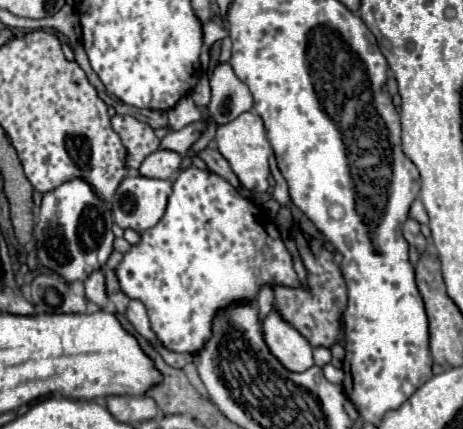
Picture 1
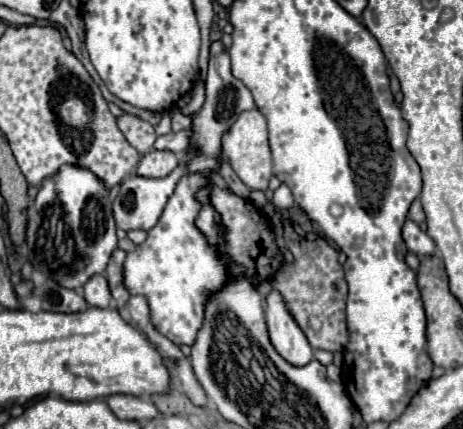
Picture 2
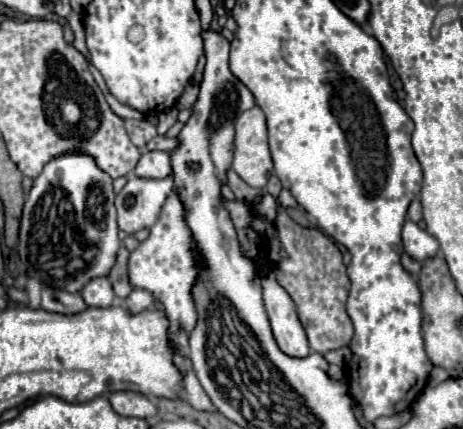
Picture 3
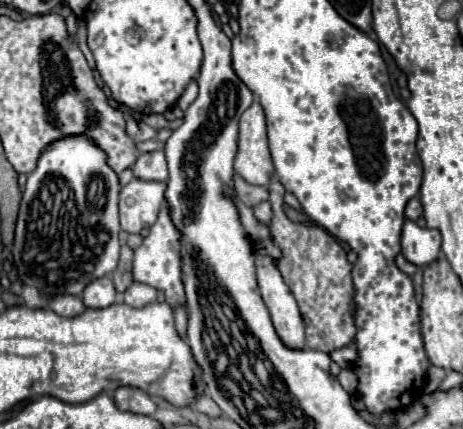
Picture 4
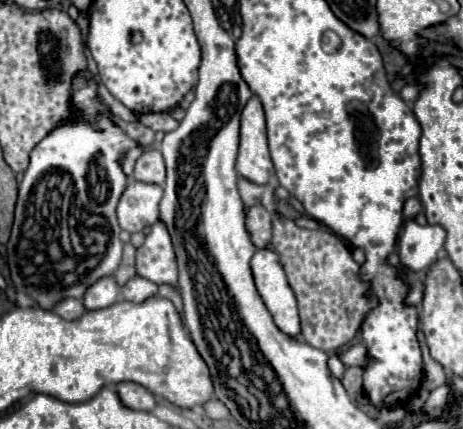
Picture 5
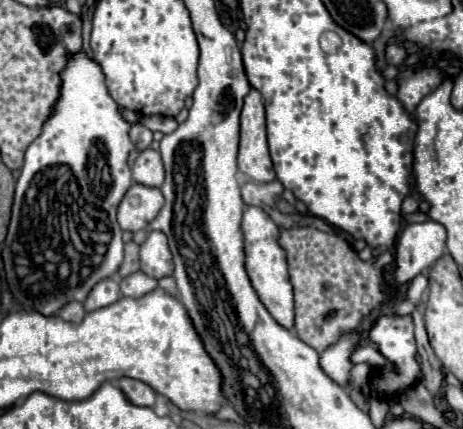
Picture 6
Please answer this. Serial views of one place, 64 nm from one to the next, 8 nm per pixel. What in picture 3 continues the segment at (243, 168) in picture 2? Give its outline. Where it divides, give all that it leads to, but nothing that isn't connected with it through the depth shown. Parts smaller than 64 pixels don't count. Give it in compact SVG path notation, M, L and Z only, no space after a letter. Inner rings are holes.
M254 106L242 112L236 120L234 136L234 160L232 170L252 188L264 190L272 176L272 158L266 138L264 112Z

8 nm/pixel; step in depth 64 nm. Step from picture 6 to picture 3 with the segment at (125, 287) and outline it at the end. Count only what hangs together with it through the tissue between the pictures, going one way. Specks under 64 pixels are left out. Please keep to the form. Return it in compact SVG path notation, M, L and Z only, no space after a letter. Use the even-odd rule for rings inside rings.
M134 288L134 290L130 292L130 296L124 300L124 306L126 306L132 314L140 314L140 312L144 312L146 308L150 308L152 304L154 304L154 300L152 300L150 292L140 290L140 288Z

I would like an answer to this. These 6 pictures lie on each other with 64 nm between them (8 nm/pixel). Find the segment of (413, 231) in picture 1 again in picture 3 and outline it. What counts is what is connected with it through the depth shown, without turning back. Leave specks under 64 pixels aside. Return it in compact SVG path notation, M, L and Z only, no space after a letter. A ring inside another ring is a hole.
M406 220L404 228L402 228L402 242L404 242L404 250L418 262L422 262L424 258L434 256L438 252L436 238L430 236L426 230L422 230L412 220Z

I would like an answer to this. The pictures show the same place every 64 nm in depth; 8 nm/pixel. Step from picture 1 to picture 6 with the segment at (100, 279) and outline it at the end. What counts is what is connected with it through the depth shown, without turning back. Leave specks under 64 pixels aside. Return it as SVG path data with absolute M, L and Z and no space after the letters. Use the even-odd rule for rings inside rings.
M104 278L90 290L90 294L84 300L84 308L86 308L86 312L92 312L92 310L114 304L118 298L120 298L118 280L116 278Z

